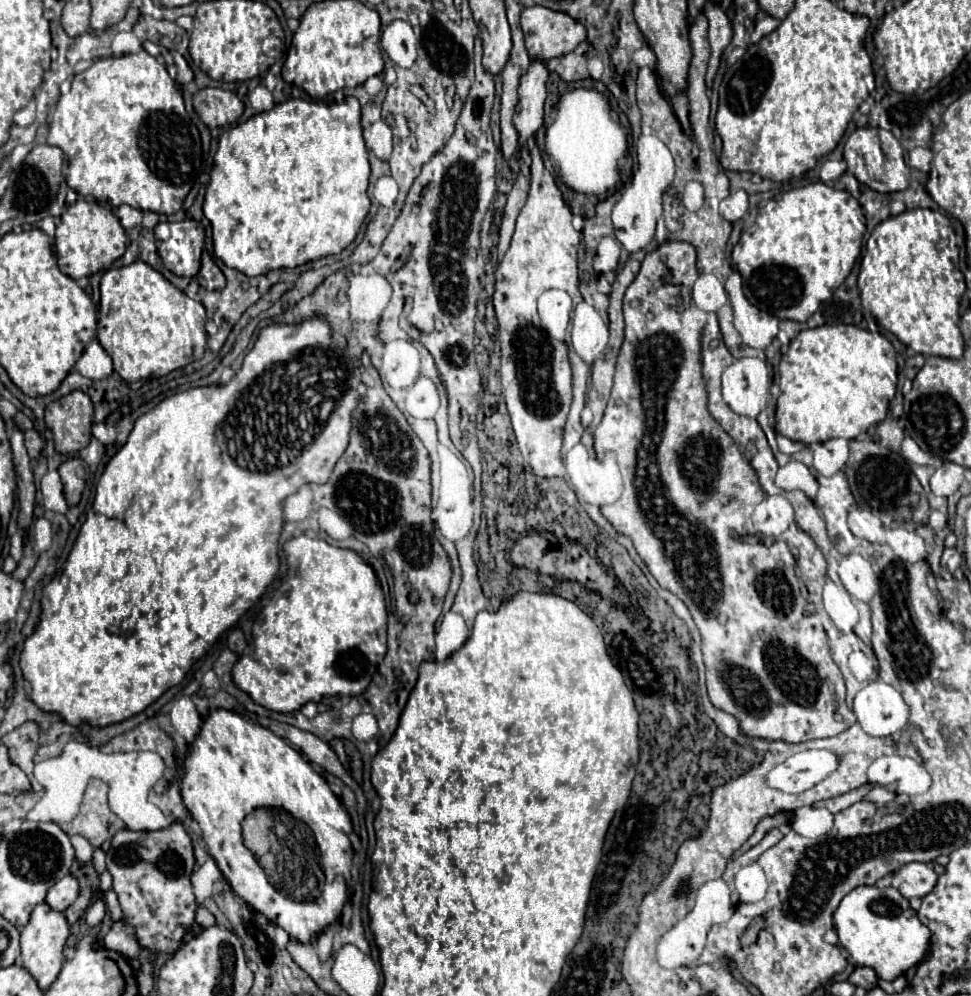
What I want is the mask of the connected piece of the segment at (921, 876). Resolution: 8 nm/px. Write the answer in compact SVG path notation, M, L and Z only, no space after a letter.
M910 862L892 874L892 886L898 888L904 898L922 898L936 886L933 863Z

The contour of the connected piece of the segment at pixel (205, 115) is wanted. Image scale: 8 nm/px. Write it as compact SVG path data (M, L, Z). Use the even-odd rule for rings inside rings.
M202 88L194 94L194 110L208 128L220 128L234 124L240 118L244 104L230 90Z

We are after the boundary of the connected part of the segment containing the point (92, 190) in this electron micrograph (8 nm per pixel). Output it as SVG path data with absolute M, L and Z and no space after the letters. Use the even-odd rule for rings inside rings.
M146 50L100 58L88 70L76 74L70 92L60 96L52 112L48 144L58 146L64 152L64 178L78 194L94 196L114 208L128 204L132 208L160 214L174 214L182 208L202 164L200 134L184 108L182 94L176 90L166 66Z

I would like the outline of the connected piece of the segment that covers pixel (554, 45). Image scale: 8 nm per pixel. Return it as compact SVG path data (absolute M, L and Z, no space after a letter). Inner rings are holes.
M546 6L526 8L522 12L522 30L530 58L542 62L564 56L586 40L586 28L580 20Z

